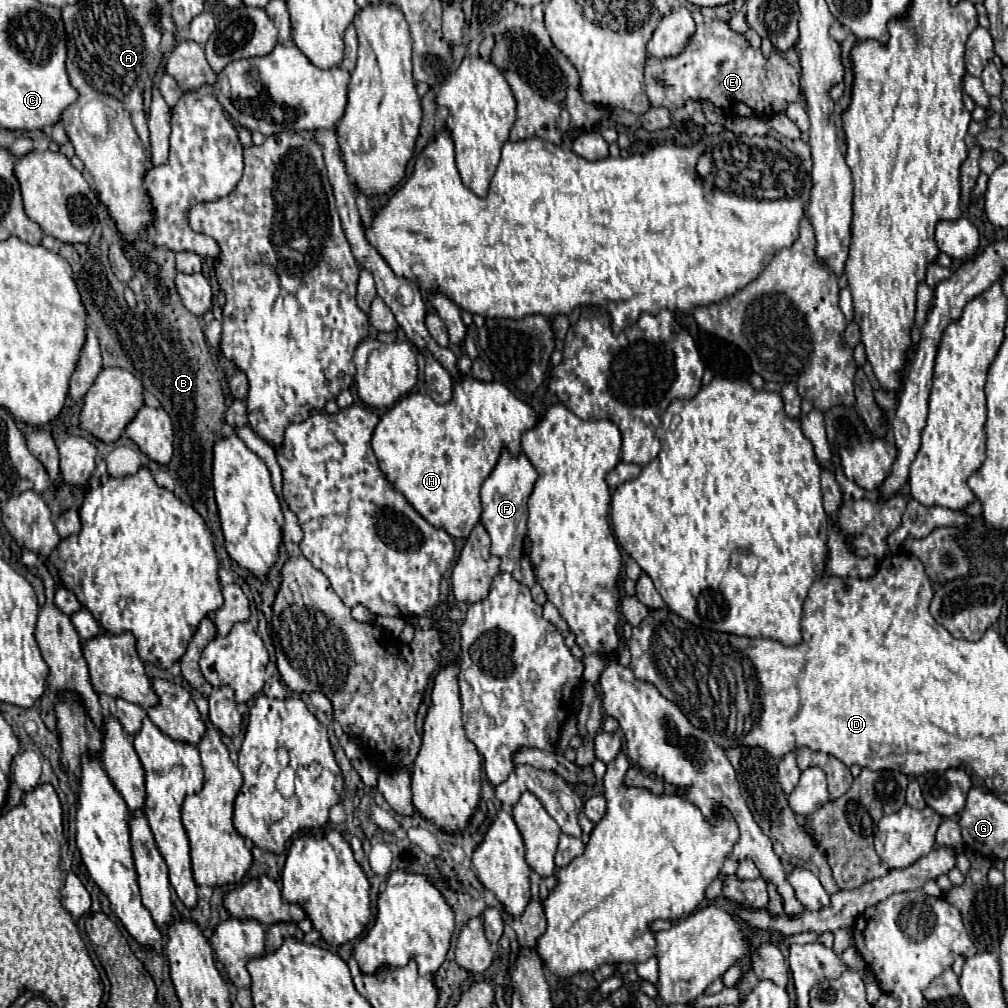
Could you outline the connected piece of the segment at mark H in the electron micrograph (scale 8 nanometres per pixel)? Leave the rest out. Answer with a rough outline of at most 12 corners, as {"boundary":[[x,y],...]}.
{"boundary":[[501,382],[407,394],[373,432],[385,478],[467,538],[501,450],[537,424]]}

